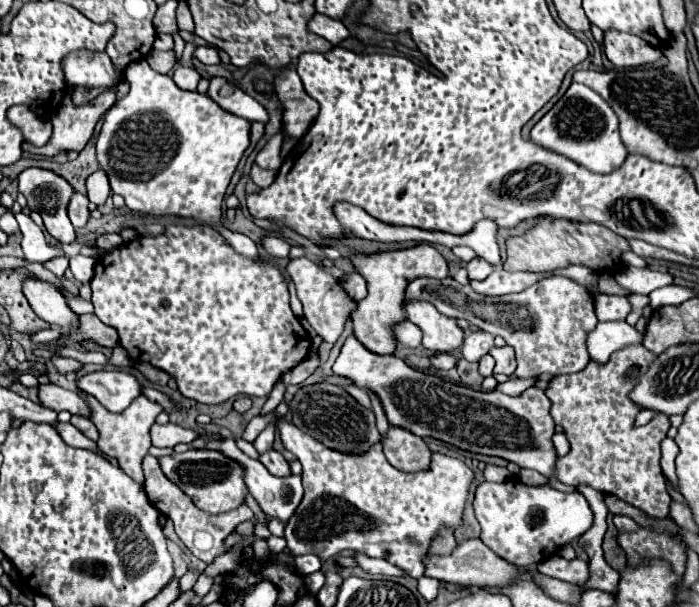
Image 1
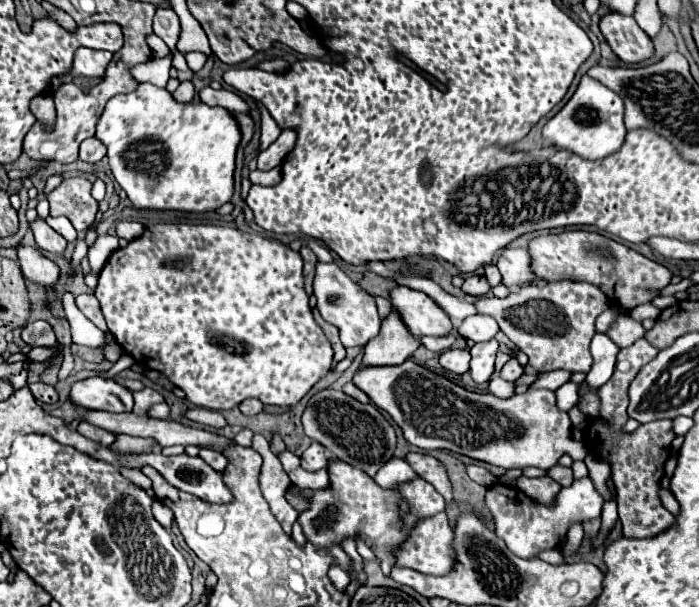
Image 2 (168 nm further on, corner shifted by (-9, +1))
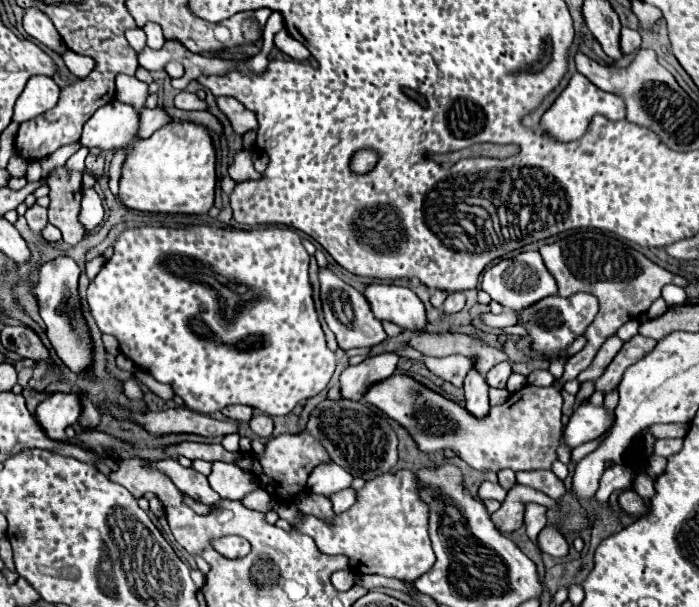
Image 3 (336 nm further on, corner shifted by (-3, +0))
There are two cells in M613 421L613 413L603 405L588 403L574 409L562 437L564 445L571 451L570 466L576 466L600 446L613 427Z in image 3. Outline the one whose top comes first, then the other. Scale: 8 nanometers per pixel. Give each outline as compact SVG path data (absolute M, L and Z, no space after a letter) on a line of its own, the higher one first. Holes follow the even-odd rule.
M588 403L574 409L569 422L563 429L562 441L567 449L576 447L588 441L595 440L613 427L614 415L603 405L595 406Z
M606 430L604 434L601 434L601 436L595 440L588 441L585 444L581 444L581 446L576 447L574 450L571 450L569 465L576 466L578 462L588 456L588 454L594 452L594 450L600 446L600 443L607 438L608 433L609 430Z

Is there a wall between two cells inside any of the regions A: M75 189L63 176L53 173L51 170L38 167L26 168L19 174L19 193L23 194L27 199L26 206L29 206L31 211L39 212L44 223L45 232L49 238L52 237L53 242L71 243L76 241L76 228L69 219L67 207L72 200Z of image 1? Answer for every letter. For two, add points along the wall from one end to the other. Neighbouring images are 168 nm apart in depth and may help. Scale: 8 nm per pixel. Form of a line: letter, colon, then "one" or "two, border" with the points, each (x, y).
A: one

